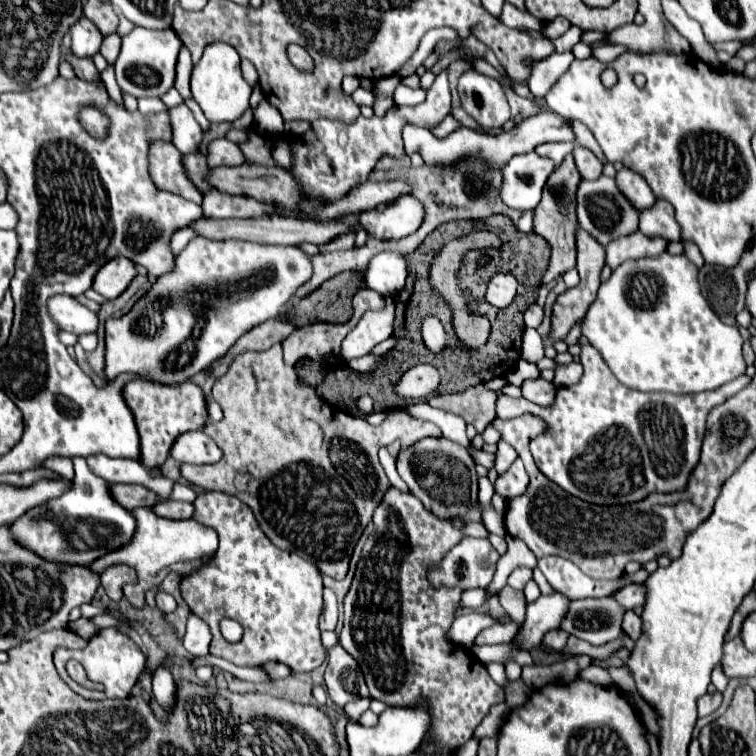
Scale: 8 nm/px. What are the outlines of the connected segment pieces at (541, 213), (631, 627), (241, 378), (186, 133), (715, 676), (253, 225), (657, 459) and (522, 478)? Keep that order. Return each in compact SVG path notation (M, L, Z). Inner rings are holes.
M565 156L561 166L549 176L545 188L543 188L543 198L535 206L535 216L533 216L533 230L543 236L551 244L551 262L549 268L543 276L543 284L549 284L555 280L559 274L575 268L575 230L577 230L577 216L575 216L575 192L581 176L573 164L573 156Z
M627 610L625 612L625 620L623 620L623 630L629 634L629 638L637 640L641 636L641 618L633 612L633 610Z
M361 288L353 296L353 318L349 322L309 324L297 328L291 340L283 340L283 350L281 344L275 344L265 352L239 354L227 374L215 380L211 390L211 396L223 408L223 420L207 422L201 428L219 442L223 458L207 466L181 464L179 468L187 482L203 490L221 490L237 496L253 510L261 530L277 548L297 552L335 580L345 578L353 548L391 486L377 456L379 448L399 438L401 450L405 450L417 444L417 440L429 436L439 438L441 430L433 422L417 420L403 410L393 410L379 426L371 426L367 420L351 414L337 414L331 404L317 398L311 386L299 384L291 366L299 358L317 360L323 356L331 366L344 363L359 373L373 372L381 362L381 355L366 355L345 362L337 358L337 348L367 310L383 306L385 296ZM305 420L315 422L325 432L323 442L315 434L309 434L309 428L301 428Z
M179 104L169 110L169 116L171 116L171 128L173 128L173 138L171 138L173 146L183 154L195 152L197 144L203 138L203 130L197 124L193 112L185 104Z
M717 664L717 668L713 668L713 674L711 674L711 684L717 688L717 690L725 690L727 684L729 684L729 678L721 672L721 664Z
M201 216L193 224L189 224L191 230L197 232L197 236L213 238L213 240L249 240L249 242L259 242L259 244L281 244L281 246L295 246L299 242L311 242L311 244L325 244L333 240L335 236L349 232L345 224L325 224L325 222L307 222L307 220L295 220L295 218L283 218L283 216L265 216L265 218L255 218L255 220L239 220L239 218L205 218Z
M585 340L581 346L579 358L585 372L577 384L559 388L551 408L499 392L497 418L509 420L525 412L541 416L549 430L531 442L531 454L539 470L565 492L585 502L631 504L653 492L681 492L699 462L707 414L739 392L749 382L749 376L739 376L713 392L687 396L671 392L639 392L627 388L613 376L613 372L609 372L609 366L601 360L597 348Z
M517 458L511 468L501 474L495 482L495 490L497 494L501 494L503 498L513 498L513 496L521 496L521 492L525 492L525 488L529 486L529 476L523 468L521 458Z

